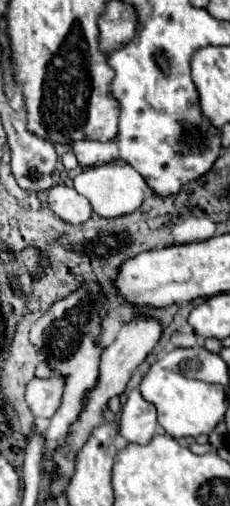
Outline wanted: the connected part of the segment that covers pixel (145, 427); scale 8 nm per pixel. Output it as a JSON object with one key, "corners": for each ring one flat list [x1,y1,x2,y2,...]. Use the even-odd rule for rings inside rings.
{"corners":[[138,389,130,391,120,417,120,435,132,443,150,443,156,435,156,407]]}

